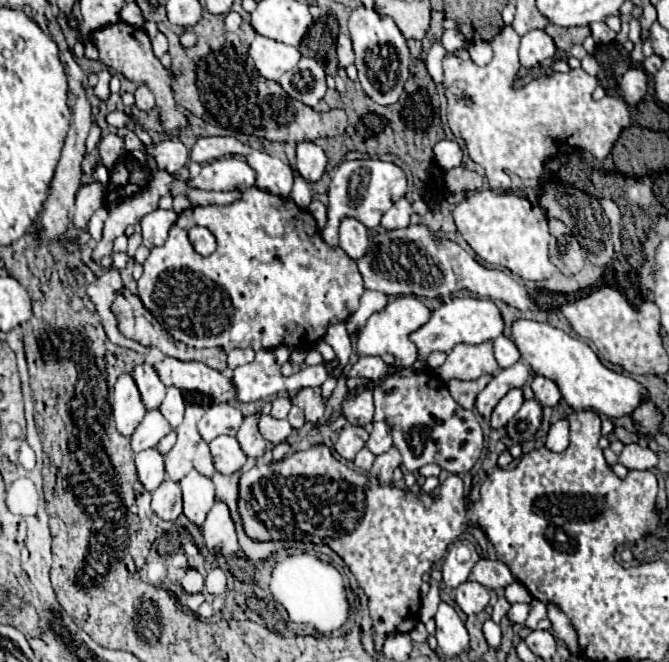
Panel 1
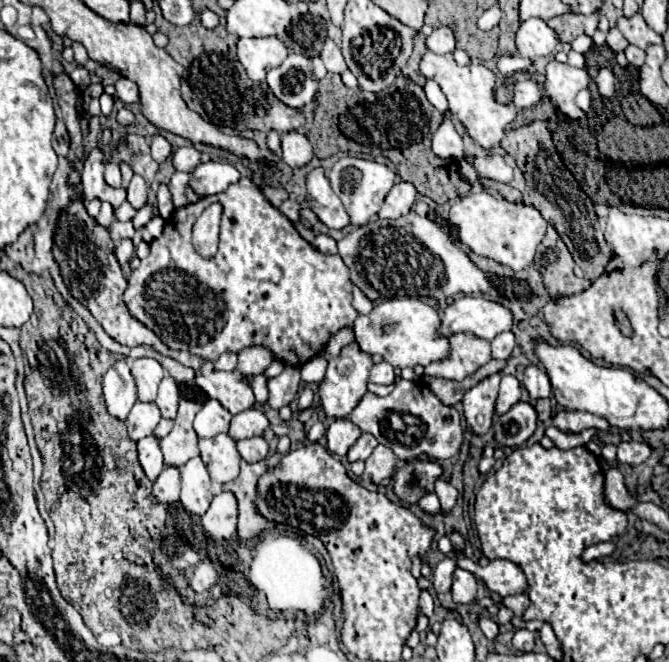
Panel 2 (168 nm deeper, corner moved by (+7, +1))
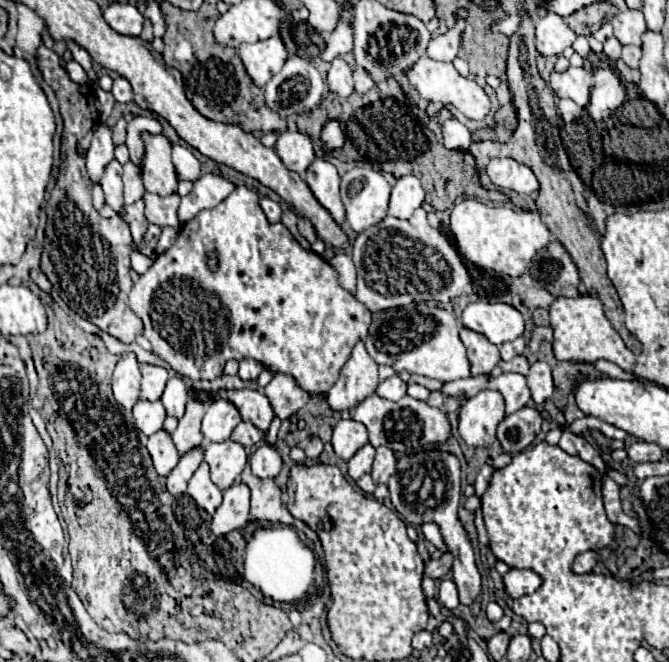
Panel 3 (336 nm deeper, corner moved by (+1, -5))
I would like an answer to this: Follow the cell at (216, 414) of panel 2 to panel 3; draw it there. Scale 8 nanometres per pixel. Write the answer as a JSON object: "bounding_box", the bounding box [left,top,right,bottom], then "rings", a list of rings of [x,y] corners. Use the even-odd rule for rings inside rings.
{"bounding_box":[201,400,241,442],"rings":[[[215,400],[203,418],[201,432],[207,442],[225,442],[239,422],[241,416],[229,400]]]}

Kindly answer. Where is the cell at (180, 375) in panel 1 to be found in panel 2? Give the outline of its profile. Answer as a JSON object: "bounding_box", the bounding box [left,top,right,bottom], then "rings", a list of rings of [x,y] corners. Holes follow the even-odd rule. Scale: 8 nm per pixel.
{"bounding_box":[195,370,255,414],"rings":[[[239,370],[233,372],[209,372],[207,376],[197,376],[195,384],[207,392],[207,396],[221,402],[231,414],[239,414],[255,406],[255,396],[251,384]]]}

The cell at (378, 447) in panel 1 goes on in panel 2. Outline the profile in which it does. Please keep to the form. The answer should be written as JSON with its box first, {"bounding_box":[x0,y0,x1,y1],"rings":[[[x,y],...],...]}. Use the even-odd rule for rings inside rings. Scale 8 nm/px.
{"bounding_box":[347,434,377,462],"rings":[[[361,434],[359,440],[349,448],[349,452],[347,452],[347,460],[349,460],[349,462],[367,460],[367,458],[371,456],[371,452],[373,452],[375,446],[377,446],[375,436],[371,436],[371,434]]]}

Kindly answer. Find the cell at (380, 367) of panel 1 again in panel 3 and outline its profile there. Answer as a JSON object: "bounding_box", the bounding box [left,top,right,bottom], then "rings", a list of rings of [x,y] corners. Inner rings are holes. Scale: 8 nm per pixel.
{"bounding_box":[377,374,407,400],"rings":[[[393,374],[391,378],[383,380],[379,386],[377,386],[377,394],[385,400],[399,400],[405,396],[405,390],[407,390],[407,384],[397,376]]]}

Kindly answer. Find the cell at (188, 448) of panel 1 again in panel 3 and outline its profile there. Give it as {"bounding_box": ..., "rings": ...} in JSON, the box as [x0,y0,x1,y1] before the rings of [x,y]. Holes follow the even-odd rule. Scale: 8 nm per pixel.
{"bounding_box":[171,400,205,456],"rings":[[[189,400],[187,402],[185,416],[179,420],[177,430],[171,434],[173,444],[175,444],[175,448],[177,448],[177,452],[181,456],[187,454],[189,450],[201,446],[203,434],[201,434],[199,428],[201,428],[203,414],[205,414],[205,406],[201,402],[197,402],[197,400]]]}

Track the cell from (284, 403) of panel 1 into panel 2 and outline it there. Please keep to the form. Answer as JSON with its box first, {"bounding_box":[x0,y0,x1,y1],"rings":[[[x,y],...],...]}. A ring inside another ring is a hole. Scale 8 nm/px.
{"bounding_box":[267,366,301,410],"rings":[[[285,366],[285,370],[277,378],[267,380],[267,390],[269,390],[267,404],[275,410],[287,406],[289,402],[295,400],[297,392],[299,392],[299,384],[301,384],[299,368],[297,366]]]}

